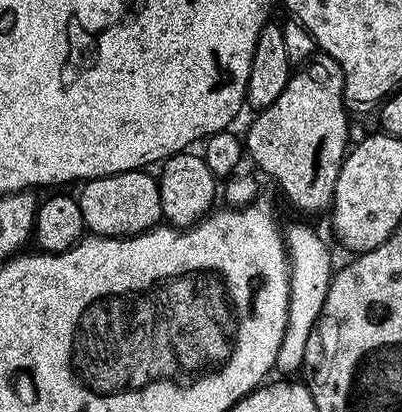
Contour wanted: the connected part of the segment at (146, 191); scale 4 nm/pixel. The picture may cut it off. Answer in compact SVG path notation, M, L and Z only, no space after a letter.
M149 169L129 170L128 172L116 172L108 176L91 178L81 183L82 191L76 194L80 204L80 212L84 216L86 230L91 235L100 238L133 238L136 234L143 234L146 230L153 230L163 221L162 205L160 204L160 188L158 179Z

